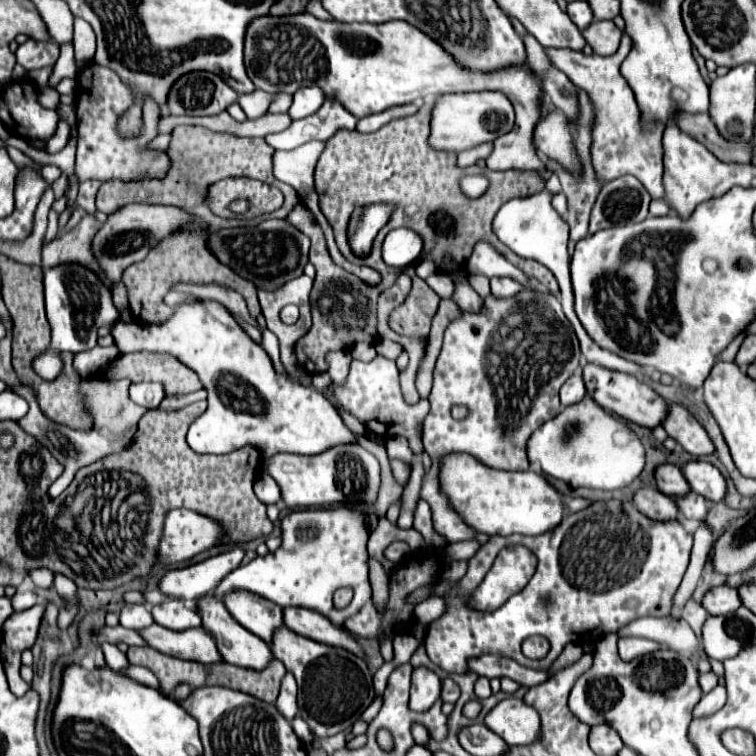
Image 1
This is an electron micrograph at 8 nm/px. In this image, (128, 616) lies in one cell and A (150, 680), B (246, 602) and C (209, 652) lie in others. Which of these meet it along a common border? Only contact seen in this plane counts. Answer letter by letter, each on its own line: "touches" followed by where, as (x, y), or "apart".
A: apart
B: apart
C: touches (144, 627)

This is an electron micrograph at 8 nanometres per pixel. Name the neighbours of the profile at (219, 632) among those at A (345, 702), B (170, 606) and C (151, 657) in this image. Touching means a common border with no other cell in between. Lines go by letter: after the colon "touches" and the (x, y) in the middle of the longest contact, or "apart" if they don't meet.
A: touches (271, 650)
B: touches (200, 617)
C: touches (246, 667)

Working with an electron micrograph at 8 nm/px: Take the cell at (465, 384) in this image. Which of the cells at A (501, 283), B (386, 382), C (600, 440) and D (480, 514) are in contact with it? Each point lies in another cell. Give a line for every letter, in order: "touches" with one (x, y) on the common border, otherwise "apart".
A: touches (507, 297)
B: touches (427, 412)
C: touches (532, 433)
D: touches (480, 462)

